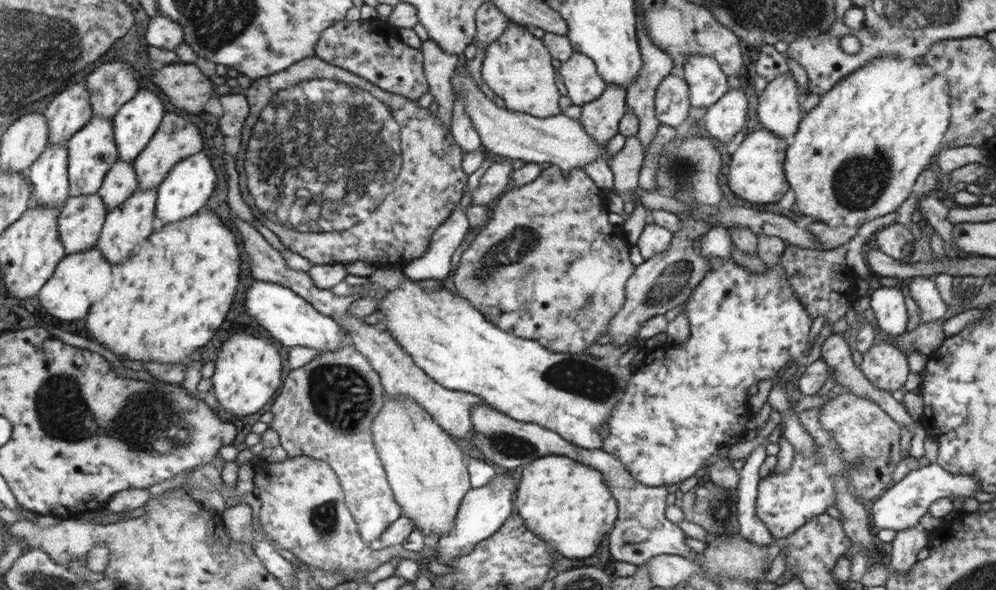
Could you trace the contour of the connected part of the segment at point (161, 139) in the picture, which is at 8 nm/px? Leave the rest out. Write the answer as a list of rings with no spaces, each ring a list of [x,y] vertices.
[[[168,112],[160,130],[153,135],[151,142],[133,162],[140,180],[139,189],[157,189],[168,178],[168,174],[177,163],[196,155],[201,150],[203,150],[203,138],[197,124],[177,112]]]

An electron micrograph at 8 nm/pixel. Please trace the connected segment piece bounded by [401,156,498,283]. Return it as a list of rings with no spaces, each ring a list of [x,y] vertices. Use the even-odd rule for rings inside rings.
[[[485,156],[481,161],[479,168],[472,172],[468,178],[468,187],[466,188],[464,198],[461,199],[460,207],[457,207],[455,211],[452,211],[452,214],[449,215],[449,218],[445,220],[444,223],[441,223],[439,227],[436,228],[437,232],[431,236],[431,242],[428,244],[428,250],[425,251],[423,256],[413,259],[411,262],[404,264],[404,268],[401,270],[406,278],[412,280],[425,280],[425,279],[436,279],[440,283],[447,283],[449,277],[449,260],[455,252],[455,248],[461,244],[465,234],[470,229],[468,225],[468,220],[466,219],[465,207],[472,204],[471,195],[472,191],[476,186],[478,186],[479,179],[483,176],[483,173],[489,166],[497,161],[498,157],[496,156]]]

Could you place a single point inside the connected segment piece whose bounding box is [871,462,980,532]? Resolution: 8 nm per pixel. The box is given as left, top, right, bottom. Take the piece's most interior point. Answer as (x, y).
(900, 507)

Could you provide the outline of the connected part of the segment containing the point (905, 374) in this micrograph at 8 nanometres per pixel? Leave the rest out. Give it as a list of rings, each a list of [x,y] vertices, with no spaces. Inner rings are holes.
[[[889,343],[873,344],[861,357],[859,370],[877,388],[892,393],[909,384],[909,356],[903,356],[901,348]]]

